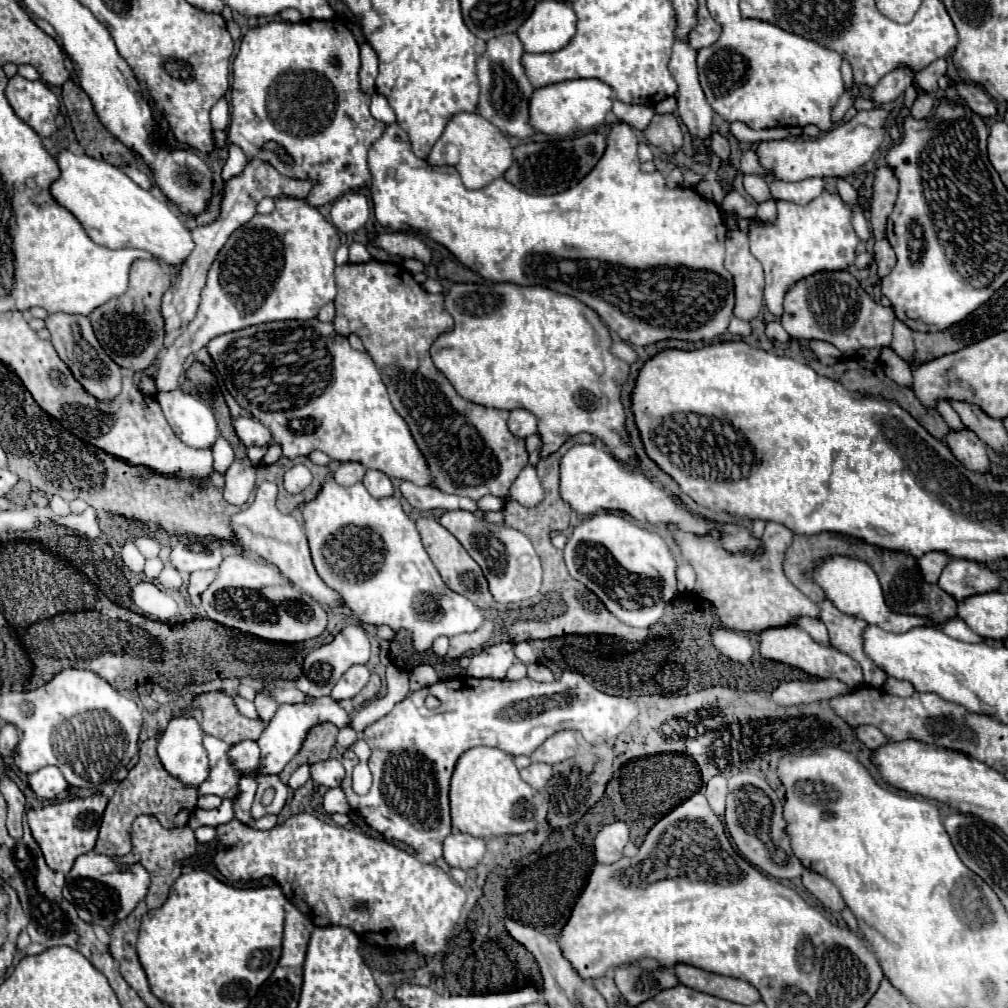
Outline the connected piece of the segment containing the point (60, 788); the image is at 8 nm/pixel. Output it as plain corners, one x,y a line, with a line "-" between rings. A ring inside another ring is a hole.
44,766
44,768
36,770
34,774
30,774
28,786
34,790
36,796
46,798
46,800
60,796
68,788
64,776
60,774
60,770
56,766

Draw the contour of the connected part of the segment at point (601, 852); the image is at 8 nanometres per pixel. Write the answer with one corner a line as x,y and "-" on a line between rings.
616,820
606,824
594,838
594,856
600,864
612,864
622,858
624,846
630,842
630,832
626,822

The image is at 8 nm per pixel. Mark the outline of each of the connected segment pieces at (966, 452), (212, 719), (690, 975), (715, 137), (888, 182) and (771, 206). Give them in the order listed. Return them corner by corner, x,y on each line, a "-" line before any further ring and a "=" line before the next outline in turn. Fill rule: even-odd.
970,430
950,432
950,436
946,436
946,444
952,450
952,454
962,462
964,468
978,472
978,474
990,472
986,446
978,440
978,436
974,436
974,432
=
210,690
198,694
188,708
200,708
204,712
204,726
206,734
212,734
228,744
238,744
246,738
258,740
264,730
262,720
250,720
242,716
234,704
234,698
222,690
=
676,964
674,972
680,980
680,984
694,988
698,992
716,996
716,998
724,998
730,1002
738,1002
738,1004
754,1004
760,1000
760,992
738,978
728,978
728,976
720,976
720,974
712,974
688,964
=
714,130
712,136
710,136
710,148
712,148
712,152
714,152
718,158
722,158
722,160
726,160
726,158
730,156
730,142
728,142
728,138
726,138
724,134
720,134
718,130
=
882,166
874,174
874,184
872,184
872,200
870,200
870,224
876,240
884,238
886,230
886,216
892,212
892,206
896,202
898,194
898,180
890,172
890,168
=
776,200
757,204
756,220
766,224
774,224
776,222

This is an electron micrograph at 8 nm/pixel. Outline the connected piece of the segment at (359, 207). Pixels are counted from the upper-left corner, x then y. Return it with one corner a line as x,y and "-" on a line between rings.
348,192
332,204
330,216
332,216
334,226
340,232
344,232
344,234
354,232
354,230
362,228
369,219
368,199
360,192

